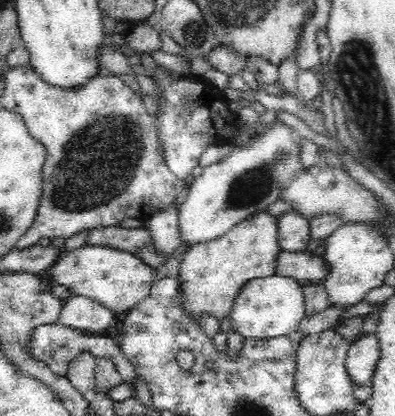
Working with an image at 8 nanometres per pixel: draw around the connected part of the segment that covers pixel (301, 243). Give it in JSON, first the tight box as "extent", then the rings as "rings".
{"extent":[278,212,309,251],"rings":[[[284,212],[278,224],[278,243],[281,251],[307,251],[309,220],[296,212]]]}

